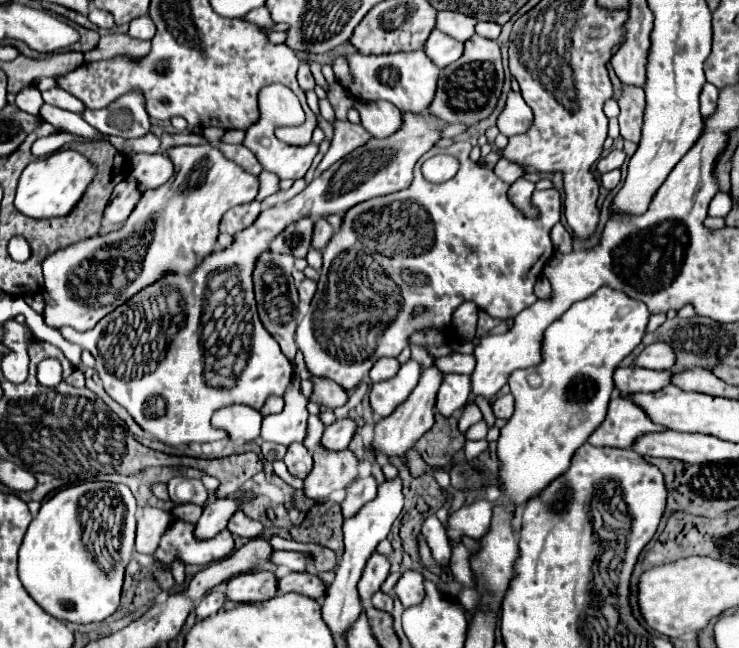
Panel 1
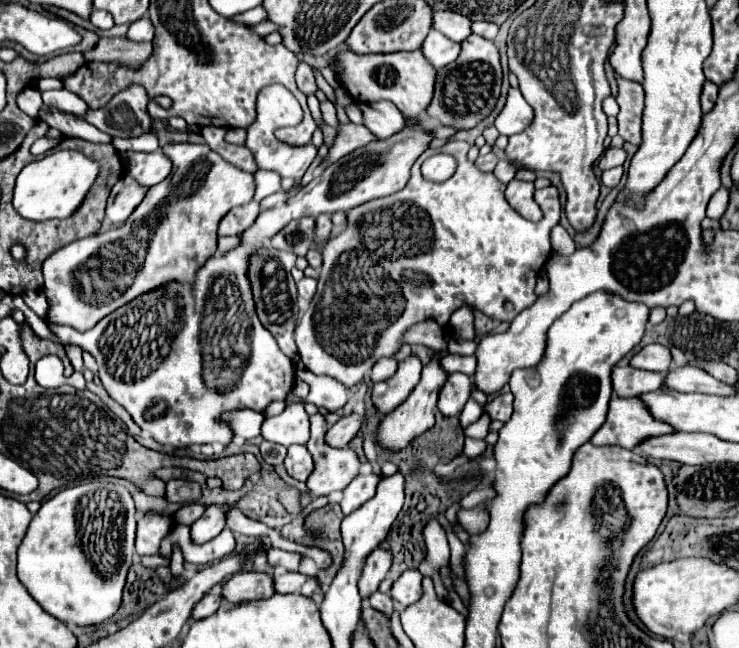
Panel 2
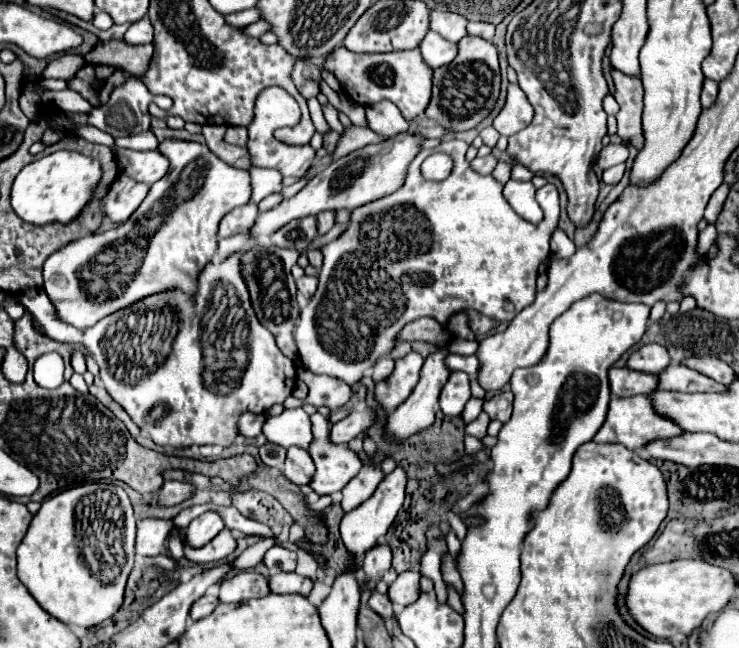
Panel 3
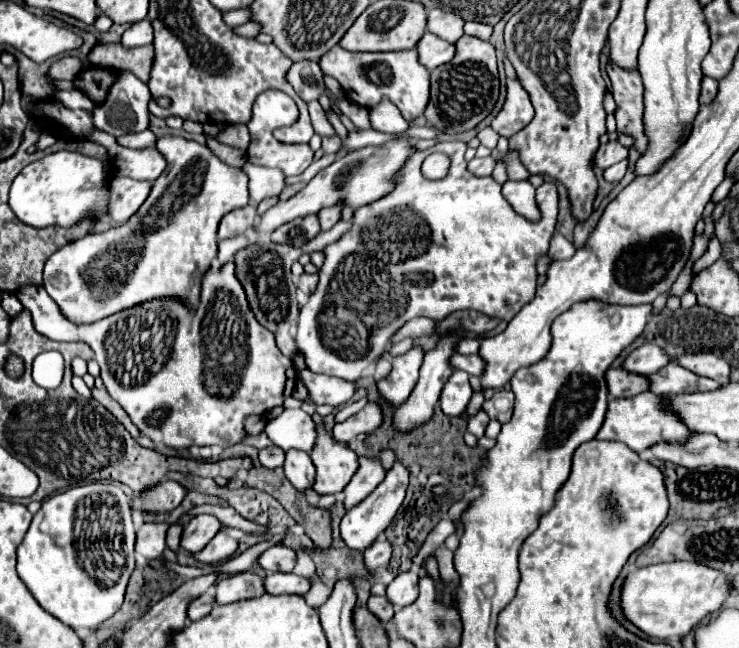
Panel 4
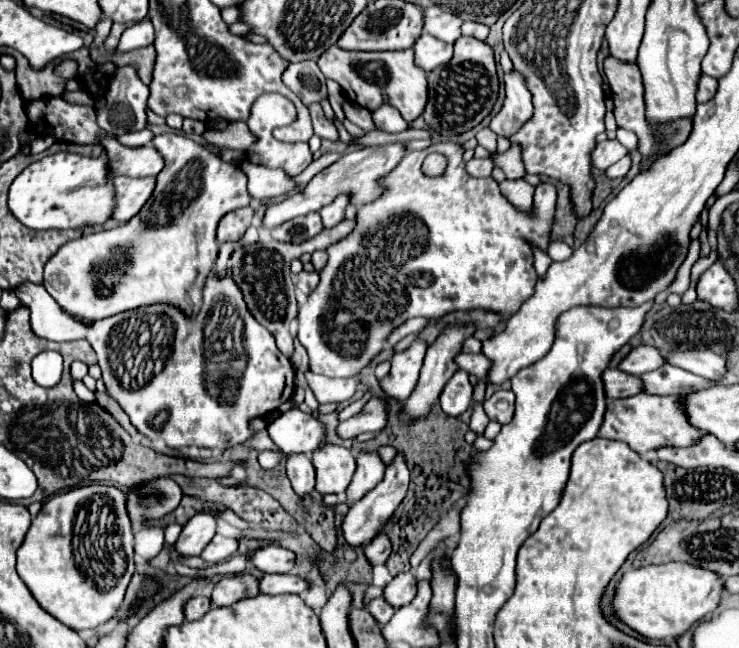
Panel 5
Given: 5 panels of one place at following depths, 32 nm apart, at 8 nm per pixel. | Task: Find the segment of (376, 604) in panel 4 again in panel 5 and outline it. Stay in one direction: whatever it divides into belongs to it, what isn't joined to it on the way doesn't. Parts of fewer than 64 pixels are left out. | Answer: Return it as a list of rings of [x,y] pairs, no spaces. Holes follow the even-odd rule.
[[[376,598],[368,604],[368,612],[374,616],[374,620],[384,626],[386,622],[390,622],[390,618],[394,616],[394,608],[384,600],[384,598]]]

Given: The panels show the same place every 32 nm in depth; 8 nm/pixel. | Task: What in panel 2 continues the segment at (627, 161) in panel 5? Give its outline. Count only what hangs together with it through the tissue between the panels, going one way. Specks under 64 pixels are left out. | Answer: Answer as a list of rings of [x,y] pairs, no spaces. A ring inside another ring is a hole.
[[[616,166],[616,168],[610,168],[610,170],[606,170],[606,172],[602,174],[602,182],[604,182],[604,186],[610,186],[610,188],[614,188],[614,186],[620,182],[620,178],[622,178],[622,172],[624,172],[624,168],[622,168],[622,166]]]

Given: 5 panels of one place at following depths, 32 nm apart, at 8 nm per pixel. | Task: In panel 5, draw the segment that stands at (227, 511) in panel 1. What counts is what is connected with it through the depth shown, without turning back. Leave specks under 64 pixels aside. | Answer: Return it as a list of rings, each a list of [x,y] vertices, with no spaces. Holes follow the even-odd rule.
[[[196,514],[182,528],[180,538],[174,544],[174,550],[182,558],[200,556],[200,552],[206,548],[206,544],[212,540],[214,534],[216,534],[216,518],[208,514]]]

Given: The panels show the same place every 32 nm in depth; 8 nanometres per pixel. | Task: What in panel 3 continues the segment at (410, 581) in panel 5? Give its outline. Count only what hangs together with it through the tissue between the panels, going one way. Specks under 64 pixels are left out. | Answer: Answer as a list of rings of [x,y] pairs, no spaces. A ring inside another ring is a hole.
[[[402,572],[388,588],[388,598],[398,606],[408,606],[420,596],[420,572]]]

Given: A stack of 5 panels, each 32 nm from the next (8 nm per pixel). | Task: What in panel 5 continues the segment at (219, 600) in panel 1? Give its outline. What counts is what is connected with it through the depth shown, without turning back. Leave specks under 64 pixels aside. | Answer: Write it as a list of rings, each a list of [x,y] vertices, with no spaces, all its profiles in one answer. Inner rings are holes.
[[[196,596],[196,598],[190,598],[186,604],[184,604],[184,618],[186,620],[198,620],[206,614],[210,606],[210,600],[204,598],[204,596]]]

